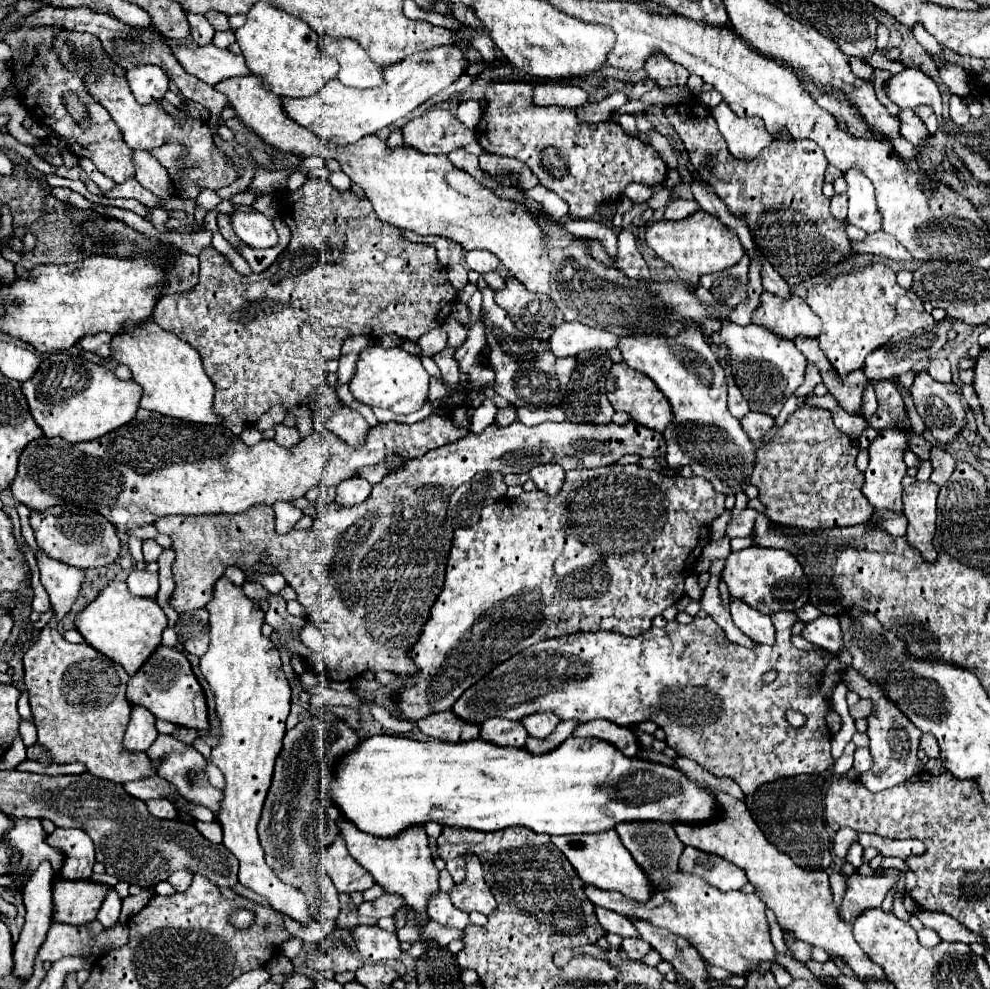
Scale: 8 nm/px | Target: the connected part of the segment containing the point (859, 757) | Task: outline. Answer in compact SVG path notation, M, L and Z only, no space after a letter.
M857 749L855 751L855 761L853 761L853 769L855 771L859 771L859 773L865 773L865 771L869 771L873 767L873 757L871 757L871 753L869 753L869 749Z

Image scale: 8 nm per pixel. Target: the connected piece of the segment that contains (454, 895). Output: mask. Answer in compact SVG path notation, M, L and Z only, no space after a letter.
M467 855L467 879L459 885L455 885L449 891L449 899L451 903L465 911L479 911L483 915L489 915L495 909L495 897L491 893L491 889L487 887L485 879L483 879L483 869L479 865L479 857L475 855Z

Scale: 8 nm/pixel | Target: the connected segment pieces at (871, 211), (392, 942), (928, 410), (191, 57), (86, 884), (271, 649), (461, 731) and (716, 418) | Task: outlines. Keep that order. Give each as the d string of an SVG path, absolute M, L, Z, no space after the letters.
M849 169L845 173L845 179L849 183L849 189L847 189L847 195L849 195L847 223L863 229L865 233L879 231L883 217L877 211L871 181L863 173L859 173L859 169Z
M359 925L353 931L357 951L367 963L379 963L387 959L399 959L401 947L397 933L383 931L377 925Z
M921 371L915 375L911 395L917 413L923 417L925 427L937 441L947 443L961 433L961 427L965 425L965 409L961 407L959 389L953 383L937 383L927 371Z
M171 45L169 49L189 75L195 75L209 85L249 73L243 55L233 55L227 49L219 49L215 45Z
M67 881L55 883L53 893L53 921L85 925L97 917L97 911L109 887L93 881Z
M219 577L213 587L213 599L205 609L209 611L211 645L201 657L201 673L215 693L217 715L221 719L221 737L219 745L211 751L211 763L223 771L227 783L221 813L217 815L217 823L223 827L223 845L239 859L241 885L267 897L275 911L305 925L311 917L307 899L299 889L275 877L265 863L257 837L261 805L271 785L275 759L283 747L291 687L281 669L277 647L261 635L265 613L255 607L255 601L243 595L243 587L233 585L227 577Z
M451 711L423 717L423 721L417 721L417 727L429 737L437 741L449 741L449 743L477 739L481 731L479 725L463 725L463 721L455 721L455 717L451 717Z
M689 325L683 333L679 333L675 339L667 337L623 337L619 339L619 349L625 357L625 363L645 373L649 379L655 381L659 391L669 399L675 421L669 425L669 429L663 433L667 441L667 463L669 467L685 467L689 465L693 469L693 475L707 479L717 491L721 493L737 493L745 491L749 485L749 477L753 473L755 465L755 449L751 439L741 429L739 419L735 419L727 409L727 379L721 369L721 365L715 359L715 351L705 343L703 335L699 333L699 327Z

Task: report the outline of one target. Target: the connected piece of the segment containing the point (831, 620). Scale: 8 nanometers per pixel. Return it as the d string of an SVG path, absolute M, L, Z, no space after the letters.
M823 615L823 617L807 623L805 629L801 631L801 637L811 641L813 645L819 645L825 651L831 651L831 653L837 653L843 645L843 635L841 635L837 617Z

